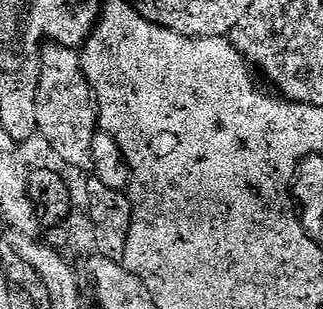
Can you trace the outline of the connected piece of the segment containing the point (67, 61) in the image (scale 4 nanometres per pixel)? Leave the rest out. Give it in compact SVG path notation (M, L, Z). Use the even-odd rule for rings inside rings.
M56 43L40 46L35 119L38 134L42 138L45 136L46 143L63 164L73 169L92 170L91 139L95 139L99 132L97 102L85 77L77 49L68 49Z

